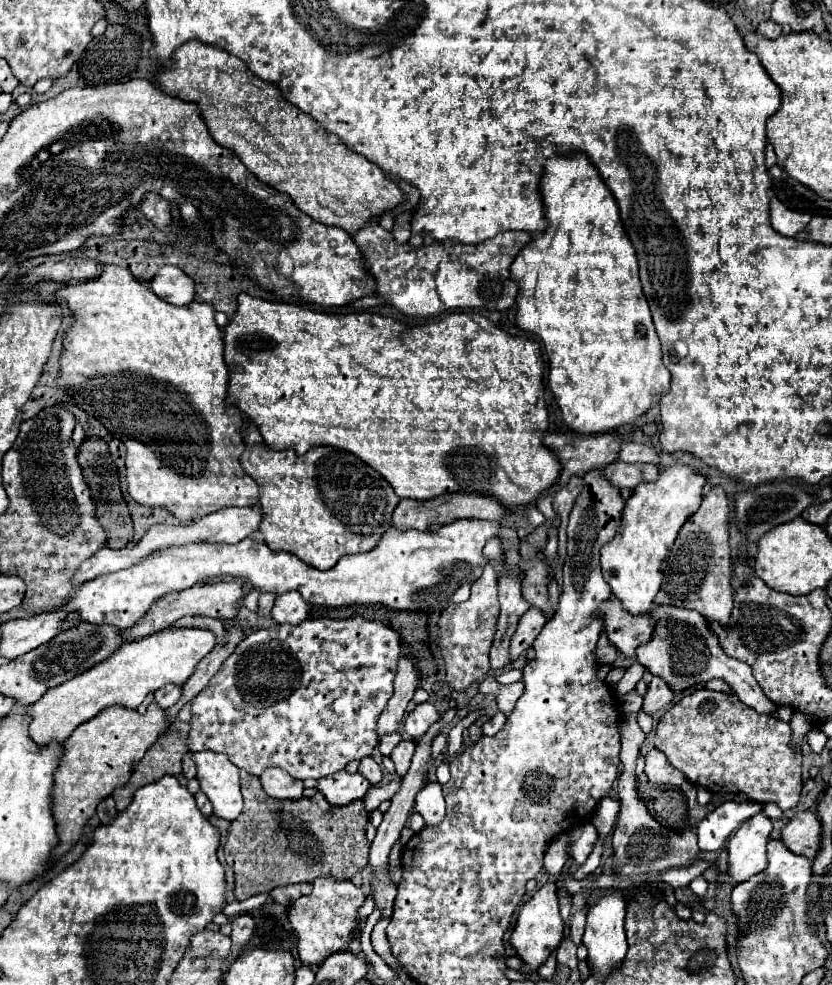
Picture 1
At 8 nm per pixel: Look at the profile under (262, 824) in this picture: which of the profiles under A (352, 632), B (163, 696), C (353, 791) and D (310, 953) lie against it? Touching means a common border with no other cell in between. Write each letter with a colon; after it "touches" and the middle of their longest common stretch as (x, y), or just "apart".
A: touches (248, 772)
B: apart
C: touches (337, 805)
D: touches (332, 877)

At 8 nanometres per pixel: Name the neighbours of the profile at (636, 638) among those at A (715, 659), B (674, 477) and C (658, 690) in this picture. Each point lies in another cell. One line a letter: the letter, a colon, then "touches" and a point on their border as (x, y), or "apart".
A: touches (650, 636)
B: touches (626, 610)
C: apart

